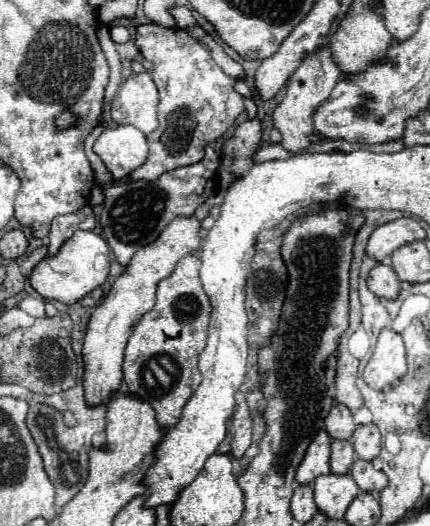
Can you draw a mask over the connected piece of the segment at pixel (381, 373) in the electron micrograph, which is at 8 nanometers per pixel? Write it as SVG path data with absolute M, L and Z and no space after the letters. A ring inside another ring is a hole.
M383 329L379 333L375 351L365 365L363 377L365 383L373 389L385 389L387 385L395 383L407 373L407 361L405 361L405 347L399 333L391 329Z

